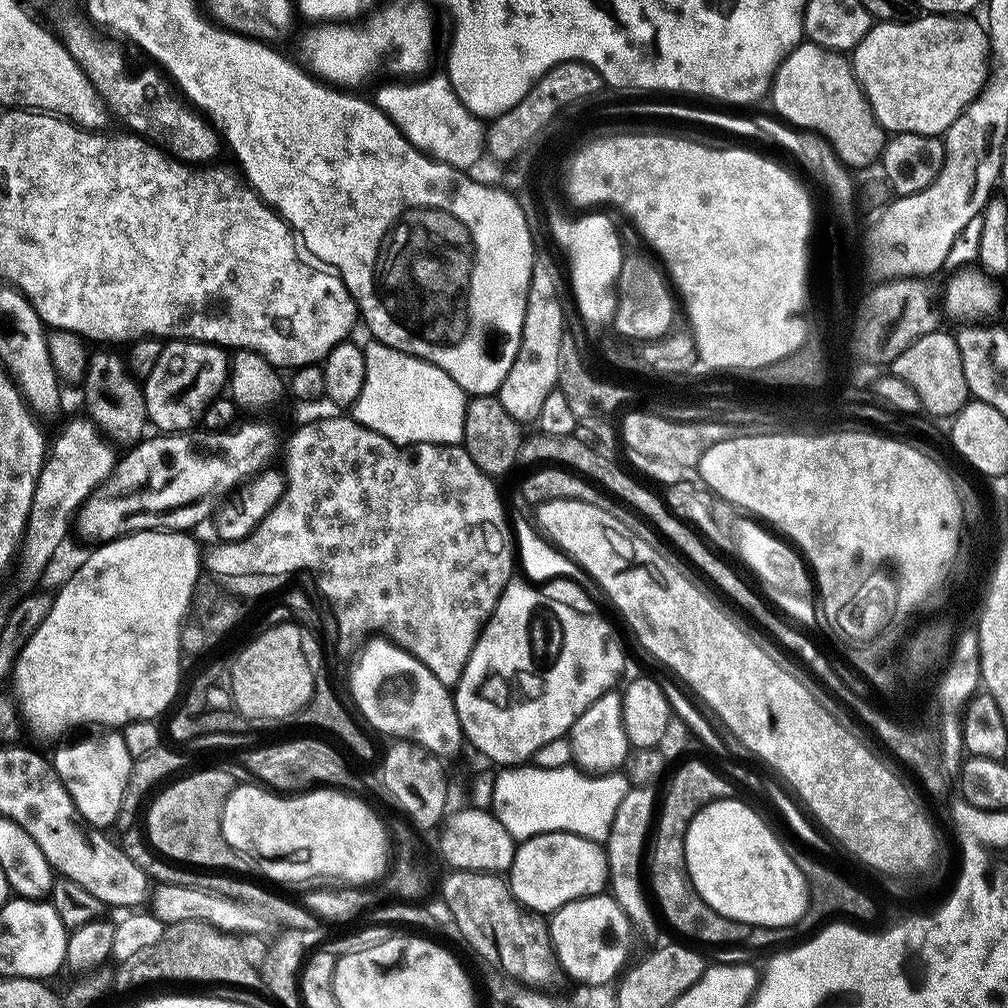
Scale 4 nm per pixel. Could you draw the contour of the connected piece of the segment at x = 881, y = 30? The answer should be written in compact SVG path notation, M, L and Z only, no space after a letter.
M920 14L917 20L908 18L903 22L876 22L873 23L871 30L864 35L864 41L856 45L854 49L855 74L864 85L864 92L868 95L868 101L880 125L889 133L917 132L927 136L940 136L948 131L954 118L958 118L958 114L962 114L962 110L966 110L966 106L970 106L980 97L981 90L990 80L990 37L985 25L981 21L979 24L978 21L971 20L972 18L968 14Z

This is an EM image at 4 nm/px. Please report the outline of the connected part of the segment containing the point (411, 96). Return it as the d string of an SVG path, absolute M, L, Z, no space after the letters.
M445 75L420 81L385 83L388 85L376 94L375 105L387 113L396 128L421 152L457 170L471 169L486 150L486 130L481 119L458 98Z

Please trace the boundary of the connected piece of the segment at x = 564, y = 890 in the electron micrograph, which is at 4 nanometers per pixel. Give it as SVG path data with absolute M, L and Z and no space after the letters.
M543 832L515 845L506 879L524 907L551 914L572 900L603 893L608 884L608 857L597 841L585 836L573 832Z

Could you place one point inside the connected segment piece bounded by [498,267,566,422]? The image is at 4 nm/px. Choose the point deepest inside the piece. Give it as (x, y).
(534, 373)

